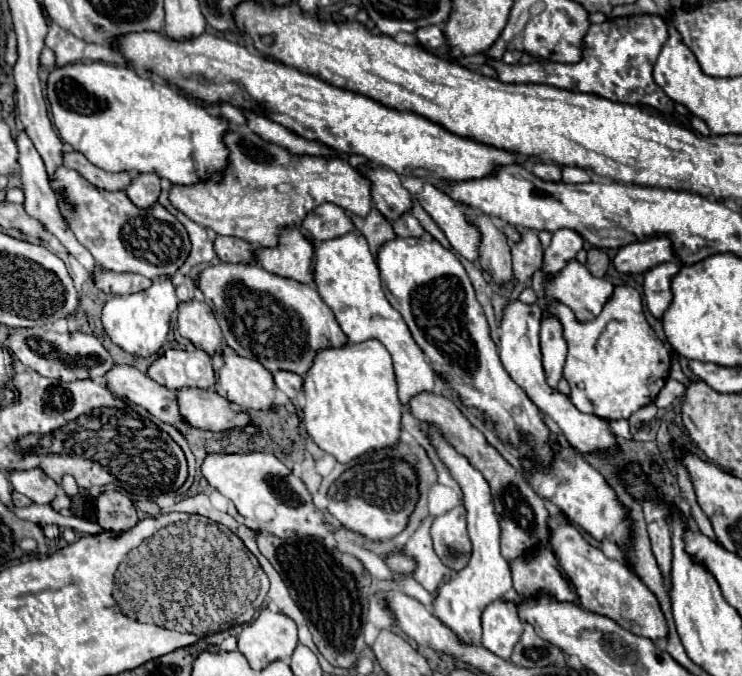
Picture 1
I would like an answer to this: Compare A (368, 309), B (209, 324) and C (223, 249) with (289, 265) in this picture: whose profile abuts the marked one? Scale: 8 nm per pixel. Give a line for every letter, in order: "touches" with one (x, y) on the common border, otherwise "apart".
A: touches (313, 262)
B: apart
C: touches (253, 253)

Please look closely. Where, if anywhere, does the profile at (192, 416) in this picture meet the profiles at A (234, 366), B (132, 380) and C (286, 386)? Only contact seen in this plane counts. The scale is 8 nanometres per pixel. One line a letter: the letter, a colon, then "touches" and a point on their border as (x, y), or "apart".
A: touches (222, 396)
B: touches (178, 408)
C: apart

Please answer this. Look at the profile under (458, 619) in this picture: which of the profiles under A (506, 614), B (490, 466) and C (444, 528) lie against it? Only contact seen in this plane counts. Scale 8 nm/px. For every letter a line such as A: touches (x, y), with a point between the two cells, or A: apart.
A: touches (481, 615)
B: touches (483, 478)
C: touches (468, 537)

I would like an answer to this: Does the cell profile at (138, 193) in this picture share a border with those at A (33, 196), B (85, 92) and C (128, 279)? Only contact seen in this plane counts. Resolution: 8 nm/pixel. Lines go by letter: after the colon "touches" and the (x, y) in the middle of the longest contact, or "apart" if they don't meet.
A: apart
B: touches (148, 172)
C: apart

